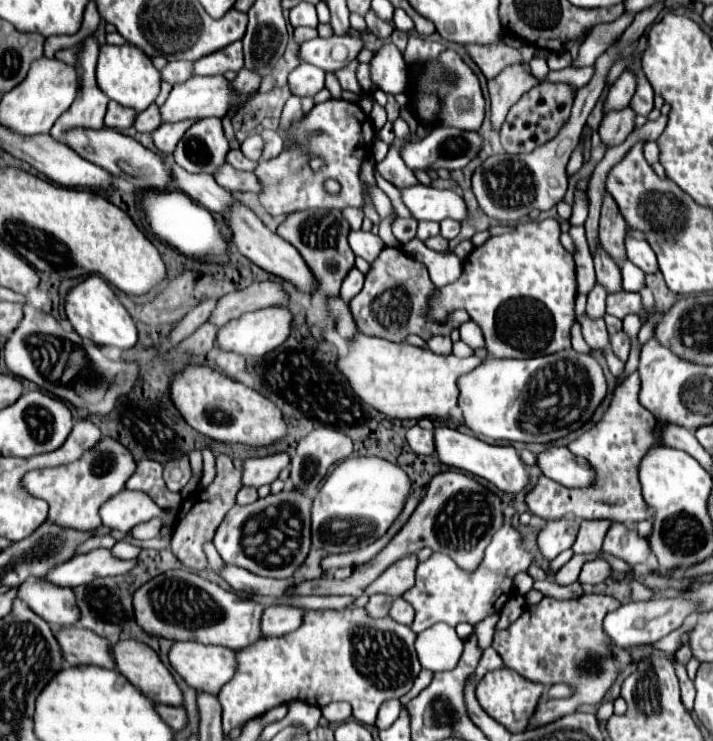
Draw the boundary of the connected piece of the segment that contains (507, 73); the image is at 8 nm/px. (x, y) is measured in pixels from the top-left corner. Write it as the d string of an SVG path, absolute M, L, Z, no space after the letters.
M523 63L505 67L495 79L489 81L491 123L495 129L501 127L501 123L507 117L507 111L521 99L521 95L525 95L535 85L539 85L539 79L535 79L523 67Z

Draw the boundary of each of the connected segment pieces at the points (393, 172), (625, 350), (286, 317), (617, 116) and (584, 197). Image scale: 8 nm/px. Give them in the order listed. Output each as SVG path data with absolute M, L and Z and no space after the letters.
M395 139L395 145L389 149L389 155L387 155L381 163L375 165L377 171L379 171L379 175L381 175L385 181L393 183L397 189L407 189L407 187L419 185L417 177L413 175L413 171L411 171L409 167L405 167L405 163L403 163L403 159L401 159L401 155L399 155L399 149L401 149L403 145L405 145L403 141Z
M621 329L617 333L611 335L611 349L613 353L621 359L621 361L627 361L629 357L629 349L631 349L631 337Z
M287 307L257 309L257 311L245 313L237 319L231 319L229 323L225 323L225 327L221 327L217 333L217 345L221 351L233 351L239 355L262 359L263 355L287 341L289 333L291 333L291 321L293 321L293 315Z
M633 109L615 111L615 113L609 113L607 117L603 117L603 121L599 125L599 137L601 137L603 145L607 149L615 147L615 145L621 145L635 127L633 119L635 119Z
M575 189L575 201L573 201L573 215L571 215L571 225L583 225L589 213L589 195L587 191Z

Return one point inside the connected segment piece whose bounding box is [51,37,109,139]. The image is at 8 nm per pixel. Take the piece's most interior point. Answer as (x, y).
(88, 110)

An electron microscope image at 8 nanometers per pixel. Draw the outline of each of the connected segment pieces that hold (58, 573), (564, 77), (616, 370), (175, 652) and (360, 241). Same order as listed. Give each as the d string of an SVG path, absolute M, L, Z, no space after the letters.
M95 549L85 555L77 555L73 561L57 565L47 579L61 587L77 587L81 583L91 583L93 577L113 577L129 573L137 565L137 559L123 561L113 557L109 549Z
M569 67L569 69L561 71L561 81L573 83L579 89L579 87L583 87L583 85L589 83L589 79L593 77L593 73L595 73L595 67L585 67L585 69L571 69Z
M607 349L607 351L603 351L605 353L605 357L607 357L607 365L609 365L609 369L611 369L611 373L613 373L613 377L617 377L617 375L621 375L623 373L623 367L625 367L625 363L621 363L613 353L611 353L611 349Z
M173 643L169 665L195 691L217 695L223 683L235 675L235 655L231 649L203 643Z
M351 231L349 233L349 245L357 257L363 257L369 263L373 263L379 257L381 249L385 247L385 243L381 241L379 235L365 233L365 231Z

